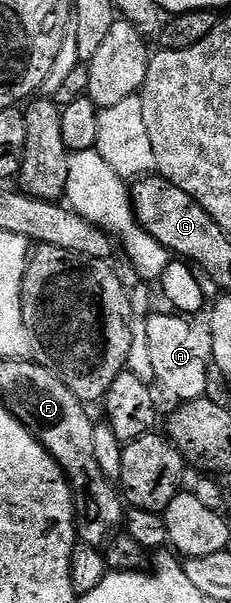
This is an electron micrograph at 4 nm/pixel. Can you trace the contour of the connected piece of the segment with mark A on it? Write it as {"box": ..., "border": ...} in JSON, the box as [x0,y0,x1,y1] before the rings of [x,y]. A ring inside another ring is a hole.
{"box":[144,313,213,402],"border":[[[155,313],[144,320],[156,382],[161,383],[180,402],[204,398],[207,394],[213,358],[209,320],[201,317],[190,321],[180,314],[167,313]]]}

